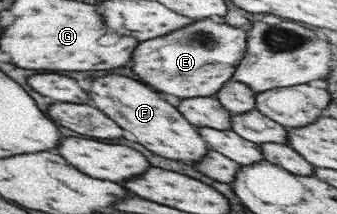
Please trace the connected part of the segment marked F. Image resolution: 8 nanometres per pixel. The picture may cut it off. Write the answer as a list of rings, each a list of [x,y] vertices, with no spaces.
[[[109,74],[95,78],[91,82],[91,88],[87,90],[91,104],[97,104],[105,116],[111,120],[117,120],[121,128],[129,130],[139,144],[143,144],[147,150],[171,158],[171,160],[185,160],[185,162],[197,162],[207,154],[207,144],[203,138],[197,134],[197,128],[189,124],[175,106],[167,104],[165,100],[159,98],[157,92],[149,90],[145,84],[135,82],[133,78],[119,76],[119,74]]]

